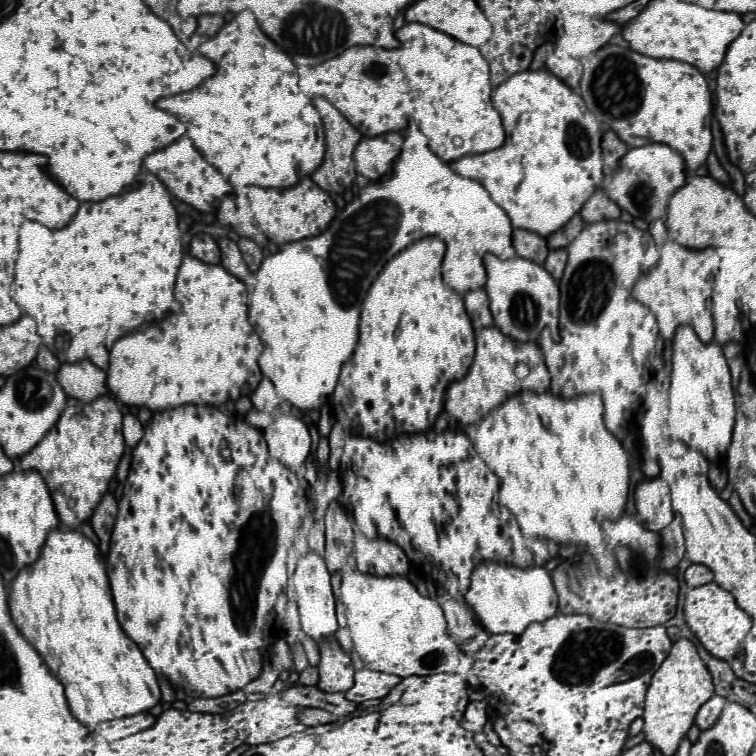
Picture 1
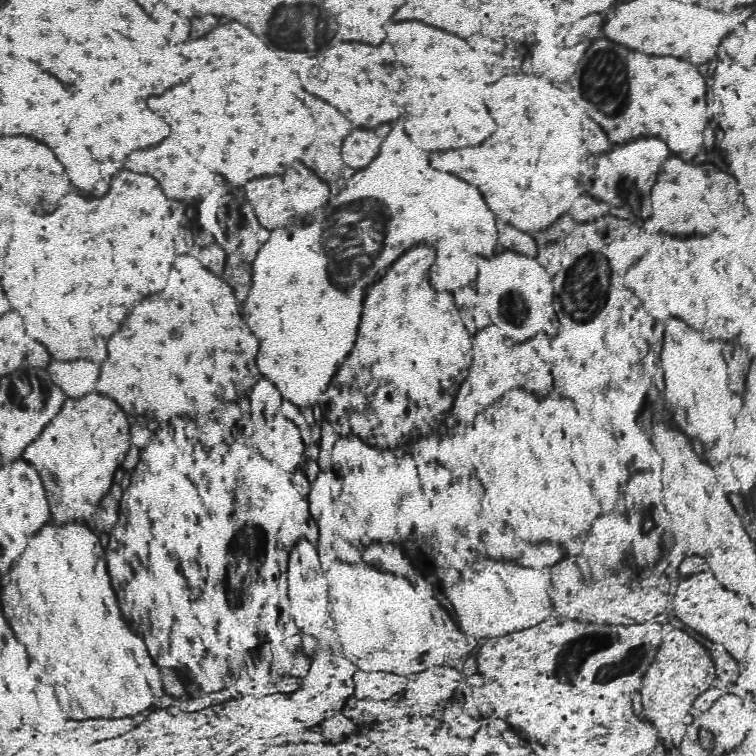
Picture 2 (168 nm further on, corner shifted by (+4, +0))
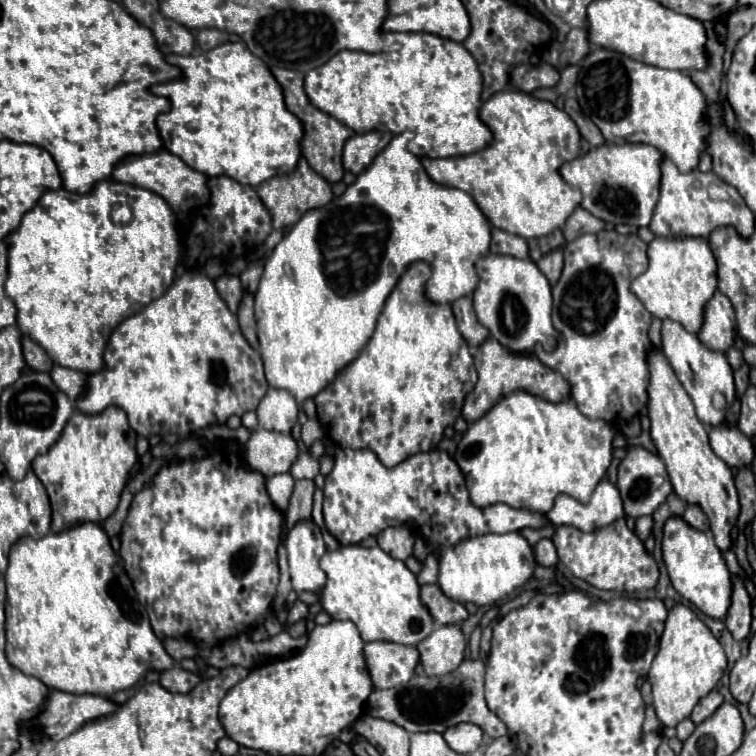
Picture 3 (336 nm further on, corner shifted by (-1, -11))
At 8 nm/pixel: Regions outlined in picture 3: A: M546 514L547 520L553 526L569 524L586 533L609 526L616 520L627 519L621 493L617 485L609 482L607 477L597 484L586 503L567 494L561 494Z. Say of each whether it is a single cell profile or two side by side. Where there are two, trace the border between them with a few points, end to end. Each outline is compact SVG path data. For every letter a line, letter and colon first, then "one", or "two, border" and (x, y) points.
A: one

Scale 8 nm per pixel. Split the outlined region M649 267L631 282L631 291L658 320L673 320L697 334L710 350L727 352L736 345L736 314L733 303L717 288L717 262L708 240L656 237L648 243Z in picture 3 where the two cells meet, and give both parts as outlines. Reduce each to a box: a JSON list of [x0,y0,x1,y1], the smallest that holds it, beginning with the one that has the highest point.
[[631,237,717,334],[697,290,736,352]]

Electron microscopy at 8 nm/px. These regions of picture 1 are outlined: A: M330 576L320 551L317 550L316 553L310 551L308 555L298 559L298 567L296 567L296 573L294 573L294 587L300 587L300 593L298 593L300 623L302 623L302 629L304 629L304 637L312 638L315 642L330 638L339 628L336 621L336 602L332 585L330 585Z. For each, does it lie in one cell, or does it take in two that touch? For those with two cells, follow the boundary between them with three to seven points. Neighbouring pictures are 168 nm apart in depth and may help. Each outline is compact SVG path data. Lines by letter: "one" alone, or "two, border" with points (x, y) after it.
A: one

